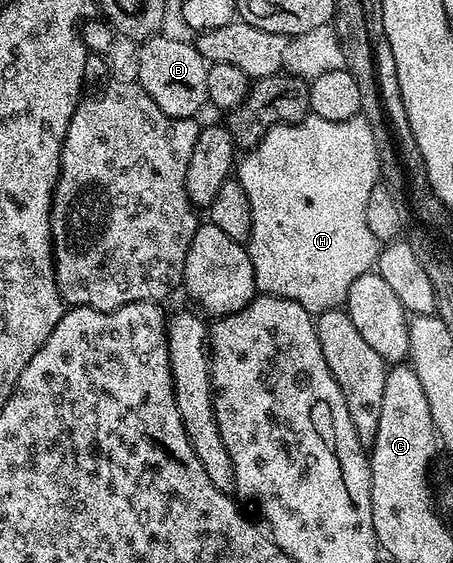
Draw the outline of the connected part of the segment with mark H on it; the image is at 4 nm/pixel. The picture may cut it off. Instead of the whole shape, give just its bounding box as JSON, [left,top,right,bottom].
[238,114,382,314]

